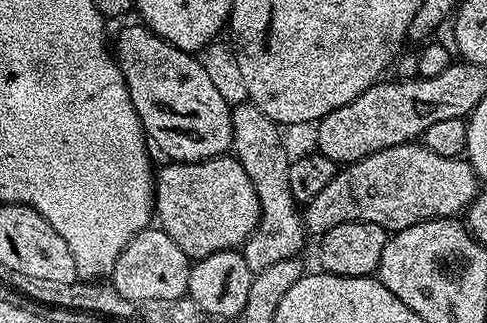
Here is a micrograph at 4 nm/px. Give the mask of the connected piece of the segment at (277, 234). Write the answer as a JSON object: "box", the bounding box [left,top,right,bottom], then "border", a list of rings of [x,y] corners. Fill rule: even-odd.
{"box":[231,100,307,272],"border":[[[246,100],[232,107],[231,128],[233,129],[232,153],[243,164],[243,172],[251,176],[255,184],[255,196],[259,196],[261,219],[253,234],[243,247],[247,268],[258,272],[279,264],[279,260],[298,257],[305,246],[307,231],[299,204],[291,196],[289,183],[289,164],[291,154],[285,151],[285,142],[281,139],[282,127],[270,120],[258,106]]]}

